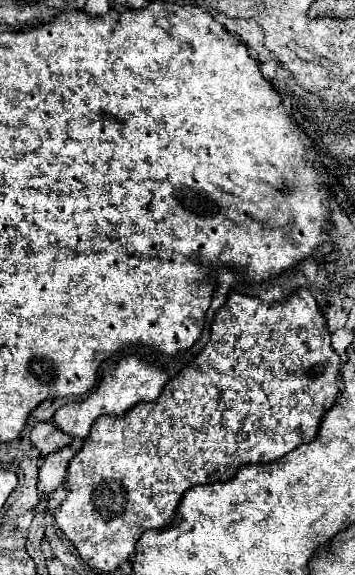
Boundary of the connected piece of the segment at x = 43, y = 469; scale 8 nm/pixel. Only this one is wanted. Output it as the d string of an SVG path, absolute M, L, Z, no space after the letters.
M66 447L60 449L58 453L52 453L50 457L44 457L38 463L38 491L40 491L40 499L46 499L52 491L56 491L62 483L64 483L64 473L66 467L70 463L70 459L74 457L74 449Z

